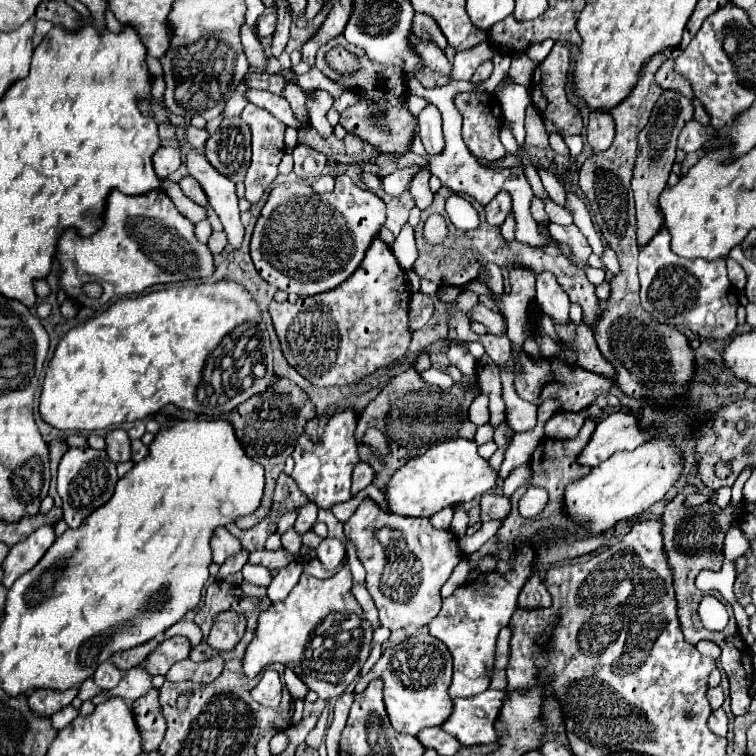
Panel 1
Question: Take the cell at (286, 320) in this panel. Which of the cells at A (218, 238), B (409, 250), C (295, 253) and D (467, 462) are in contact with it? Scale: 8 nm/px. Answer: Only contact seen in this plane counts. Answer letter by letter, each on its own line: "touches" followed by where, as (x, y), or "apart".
A: apart
B: touches (396, 259)
C: touches (349, 277)
D: apart

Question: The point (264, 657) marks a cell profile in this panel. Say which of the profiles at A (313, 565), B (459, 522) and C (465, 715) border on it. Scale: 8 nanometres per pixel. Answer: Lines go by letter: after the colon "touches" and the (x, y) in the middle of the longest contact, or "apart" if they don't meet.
A: touches (319, 577)
B: apart
C: apart

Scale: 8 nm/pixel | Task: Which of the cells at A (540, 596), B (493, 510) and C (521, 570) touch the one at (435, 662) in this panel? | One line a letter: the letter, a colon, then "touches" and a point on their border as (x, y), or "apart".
A: apart
B: apart
C: touches (451, 659)

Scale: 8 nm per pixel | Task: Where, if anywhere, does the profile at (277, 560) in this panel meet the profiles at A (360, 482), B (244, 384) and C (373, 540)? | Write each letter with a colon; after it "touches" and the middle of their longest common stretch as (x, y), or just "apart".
A: apart
B: apart
C: apart

